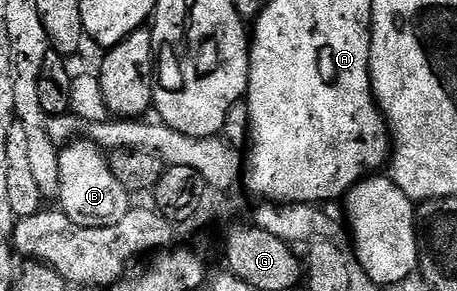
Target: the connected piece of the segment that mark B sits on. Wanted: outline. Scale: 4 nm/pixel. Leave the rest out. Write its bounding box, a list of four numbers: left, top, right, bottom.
[58,140,132,228]

